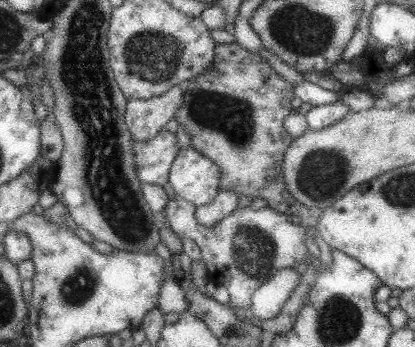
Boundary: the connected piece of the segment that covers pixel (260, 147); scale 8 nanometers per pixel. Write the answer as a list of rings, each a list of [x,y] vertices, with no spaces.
[[[235,41],[229,44],[215,45],[212,68],[194,78],[184,94],[178,111],[174,112],[177,125],[184,127],[190,136],[190,148],[206,156],[218,165],[218,191],[232,190],[239,196],[250,195],[251,199],[262,197],[266,200],[266,207],[278,213],[302,217],[304,225],[316,227],[322,209],[306,207],[298,203],[286,191],[285,181],[281,172],[282,161],[286,149],[291,145],[293,137],[286,133],[282,121],[293,111],[290,100],[293,98],[292,84],[286,82],[275,70],[270,68],[265,58],[256,51],[247,51]]]

